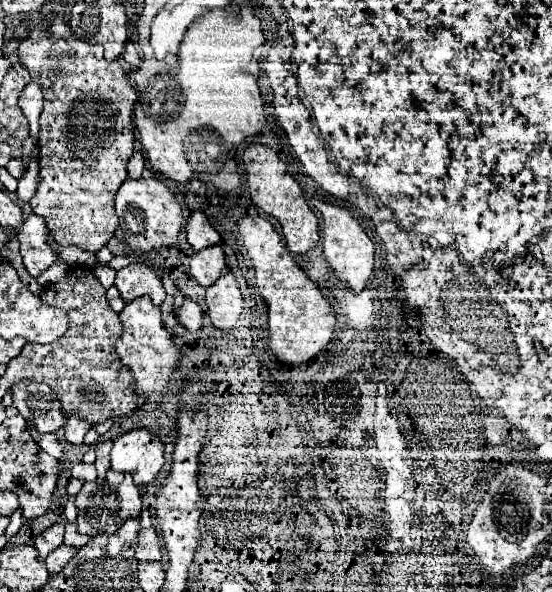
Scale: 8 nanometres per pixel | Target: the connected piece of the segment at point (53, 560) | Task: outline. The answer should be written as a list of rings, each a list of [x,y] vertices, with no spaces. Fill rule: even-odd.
[[[59,546],[57,550],[53,550],[49,556],[47,556],[47,560],[45,560],[45,564],[47,564],[47,570],[51,572],[51,574],[59,574],[61,570],[63,570],[63,566],[75,556],[75,552],[77,552],[77,548],[73,548],[73,546]]]

